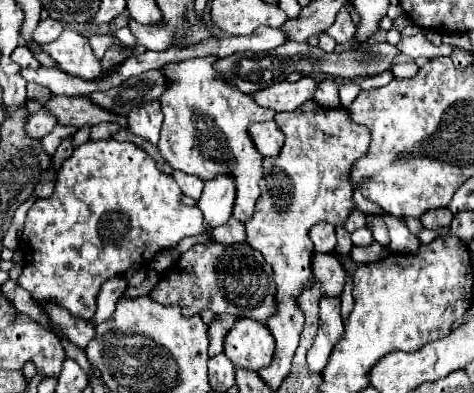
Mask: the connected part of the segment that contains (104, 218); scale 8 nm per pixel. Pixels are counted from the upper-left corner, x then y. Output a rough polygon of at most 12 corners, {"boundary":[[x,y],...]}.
{"boundary":[[85,142],[27,212],[19,286],[93,318],[105,280],[207,234],[131,142]]}

